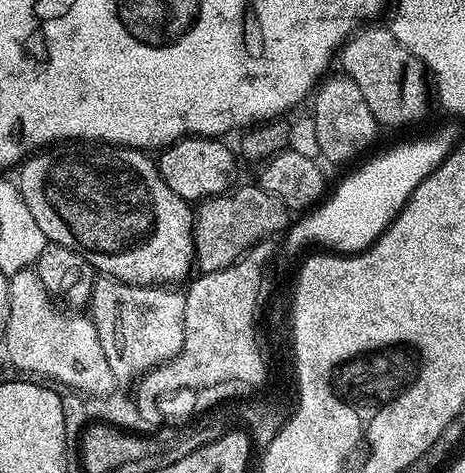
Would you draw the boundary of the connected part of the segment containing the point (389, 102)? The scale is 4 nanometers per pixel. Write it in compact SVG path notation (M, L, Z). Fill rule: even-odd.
M364 24L355 33L349 35L343 43L338 55L337 62L343 65L342 73L349 80L361 88L369 109L373 112L380 127L387 126L411 126L419 122L427 114L427 94L429 98L429 75L423 68L423 63L418 62L409 51L400 44L393 36L393 32L386 25Z

